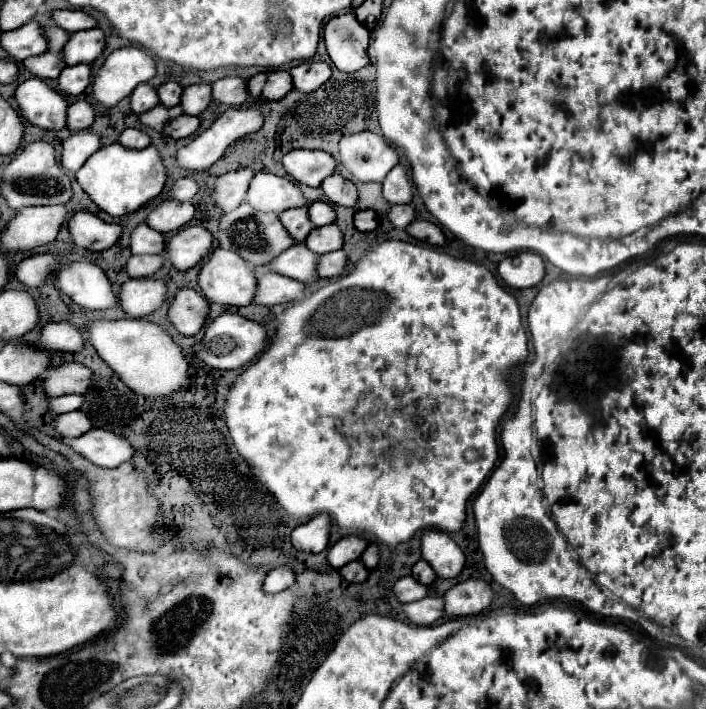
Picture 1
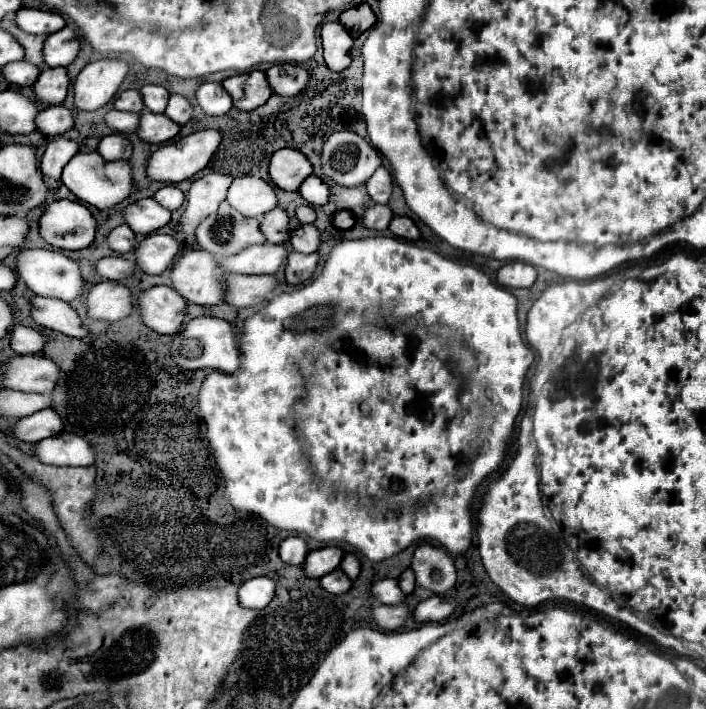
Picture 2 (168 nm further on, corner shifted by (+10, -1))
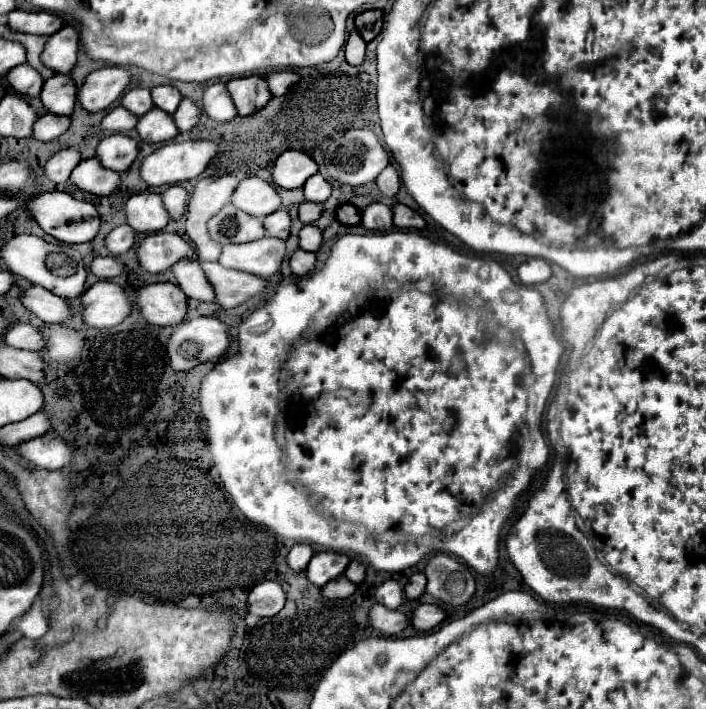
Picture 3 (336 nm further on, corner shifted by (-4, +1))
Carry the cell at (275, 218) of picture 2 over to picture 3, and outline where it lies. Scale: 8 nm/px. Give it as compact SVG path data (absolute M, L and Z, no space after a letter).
M277 209L275 213L263 217L263 225L269 237L277 237L277 239L287 239L289 231L291 231L291 217L285 209Z

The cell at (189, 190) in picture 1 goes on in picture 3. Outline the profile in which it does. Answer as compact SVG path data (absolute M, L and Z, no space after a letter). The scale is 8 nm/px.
M171 185L165 193L163 193L163 205L167 209L167 213L171 215L171 219L179 219L185 209L187 209L187 201L189 201L189 195L183 187L179 185Z

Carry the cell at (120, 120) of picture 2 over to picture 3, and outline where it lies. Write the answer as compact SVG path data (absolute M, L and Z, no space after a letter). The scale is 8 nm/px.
M121 105L111 109L101 121L101 129L107 129L111 133L125 133L125 131L133 129L135 125L137 125L137 117Z

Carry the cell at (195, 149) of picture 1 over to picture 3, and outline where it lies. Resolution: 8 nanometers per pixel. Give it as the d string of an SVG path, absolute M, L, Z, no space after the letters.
M213 141L167 143L141 161L141 179L147 185L173 185L201 175L215 157Z

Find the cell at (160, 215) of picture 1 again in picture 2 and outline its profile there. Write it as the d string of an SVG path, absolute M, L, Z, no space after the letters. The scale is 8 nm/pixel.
M141 199L125 209L125 223L137 235L151 235L171 221L171 211L157 205L155 199Z

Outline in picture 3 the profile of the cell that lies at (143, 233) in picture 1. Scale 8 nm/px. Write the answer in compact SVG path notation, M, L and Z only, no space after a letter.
M121 225L121 227L115 227L107 237L105 237L105 247L109 249L109 253L113 257L129 251L135 243L135 231L129 227L129 225Z

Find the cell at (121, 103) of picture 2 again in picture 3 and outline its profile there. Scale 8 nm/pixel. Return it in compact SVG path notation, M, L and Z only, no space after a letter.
M137 87L137 89L131 89L123 95L121 99L121 105L125 109L129 109L133 115L141 117L145 115L147 111L153 109L153 99L151 99L151 91L149 89L143 89L143 87Z

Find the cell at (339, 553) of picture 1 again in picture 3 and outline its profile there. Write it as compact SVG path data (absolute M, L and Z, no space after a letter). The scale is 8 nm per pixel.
M321 551L321 553L313 555L313 559L307 565L305 575L313 585L323 587L331 579L337 579L339 575L343 575L347 565L349 565L347 555L333 553L333 551Z

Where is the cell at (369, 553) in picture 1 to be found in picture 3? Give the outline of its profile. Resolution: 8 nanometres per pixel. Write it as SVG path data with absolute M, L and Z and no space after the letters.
M351 561L349 567L347 567L347 571L345 571L345 577L347 577L351 583L359 585L359 583L365 579L365 567L363 567L359 561Z

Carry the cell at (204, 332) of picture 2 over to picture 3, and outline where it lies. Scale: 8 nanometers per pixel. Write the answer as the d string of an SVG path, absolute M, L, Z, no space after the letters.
M213 317L185 319L173 327L167 357L173 371L189 371L199 363L221 357L229 347L227 325Z

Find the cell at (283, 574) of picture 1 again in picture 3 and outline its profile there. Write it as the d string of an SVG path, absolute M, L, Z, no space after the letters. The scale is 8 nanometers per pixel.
M263 581L251 589L247 605L255 617L273 617L283 609L285 593L277 581Z

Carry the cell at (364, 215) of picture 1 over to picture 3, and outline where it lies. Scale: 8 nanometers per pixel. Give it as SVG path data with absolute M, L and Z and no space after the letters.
M341 205L335 215L337 215L337 221L343 225L359 225L361 223L359 211L353 205Z

